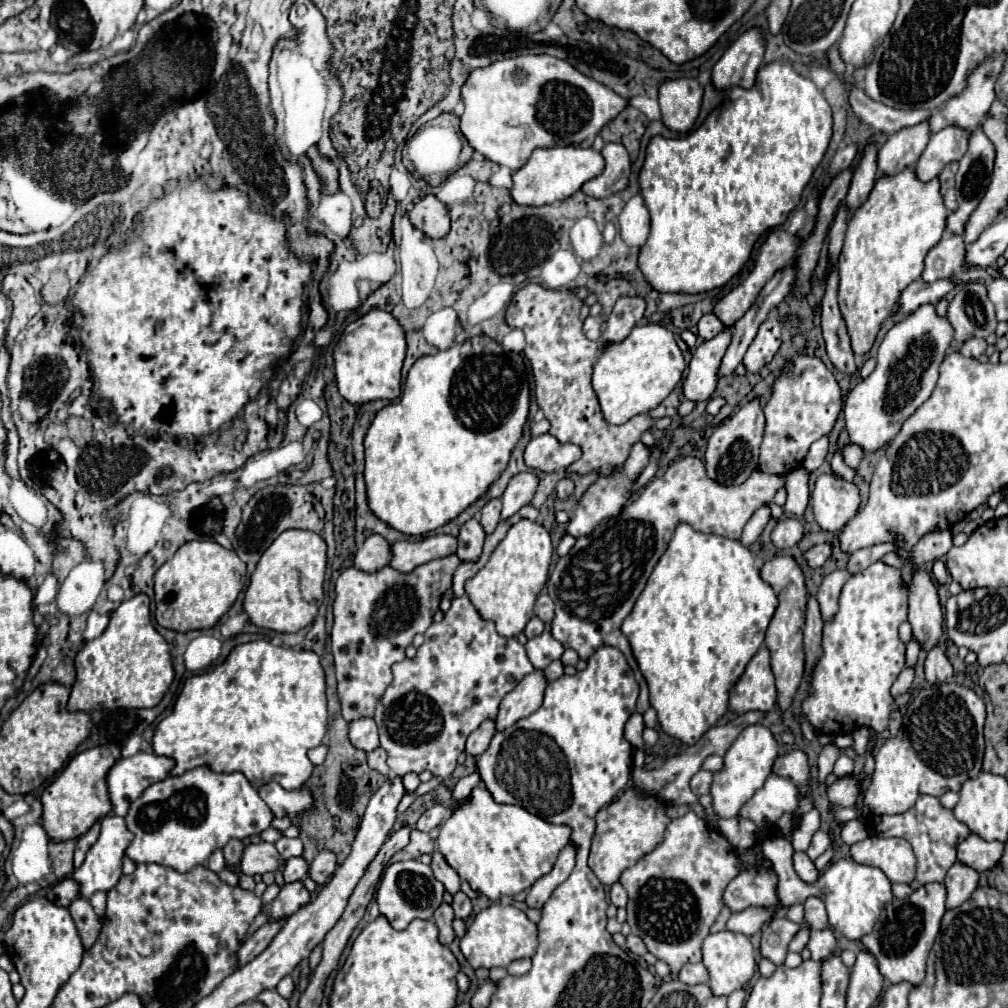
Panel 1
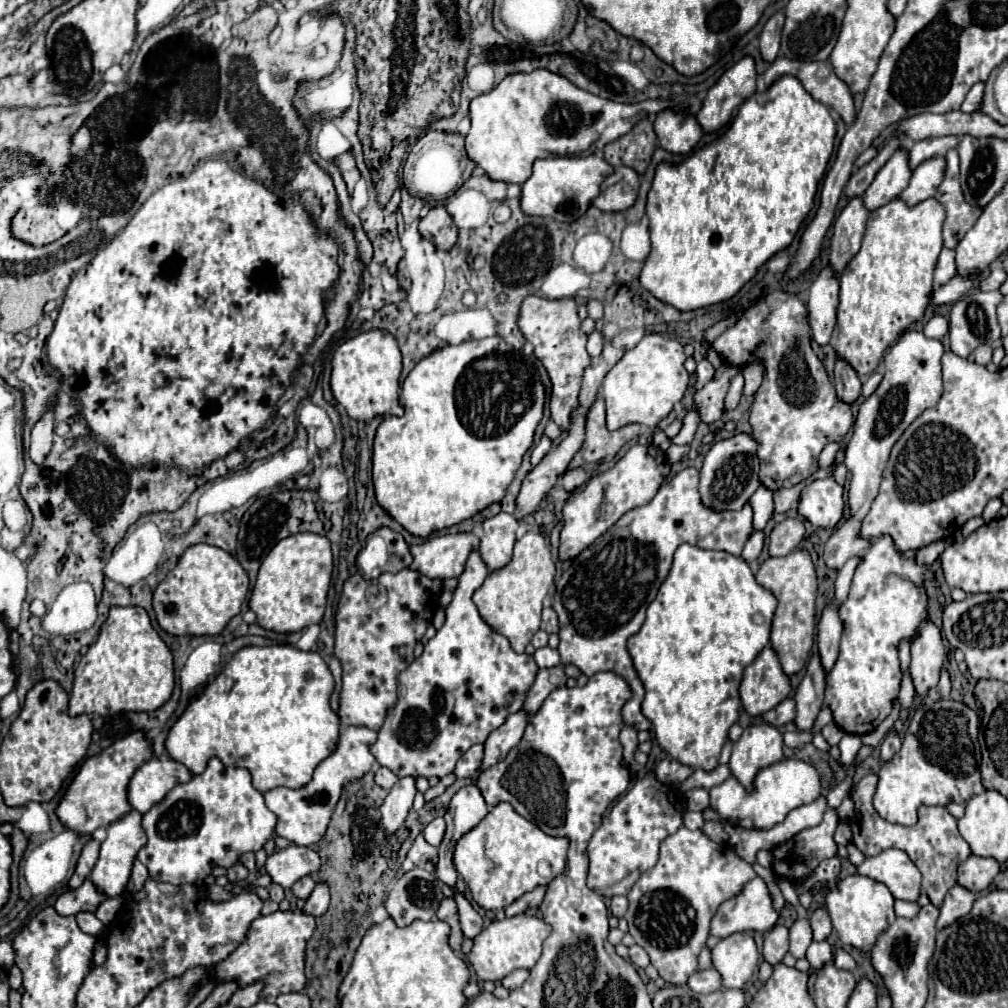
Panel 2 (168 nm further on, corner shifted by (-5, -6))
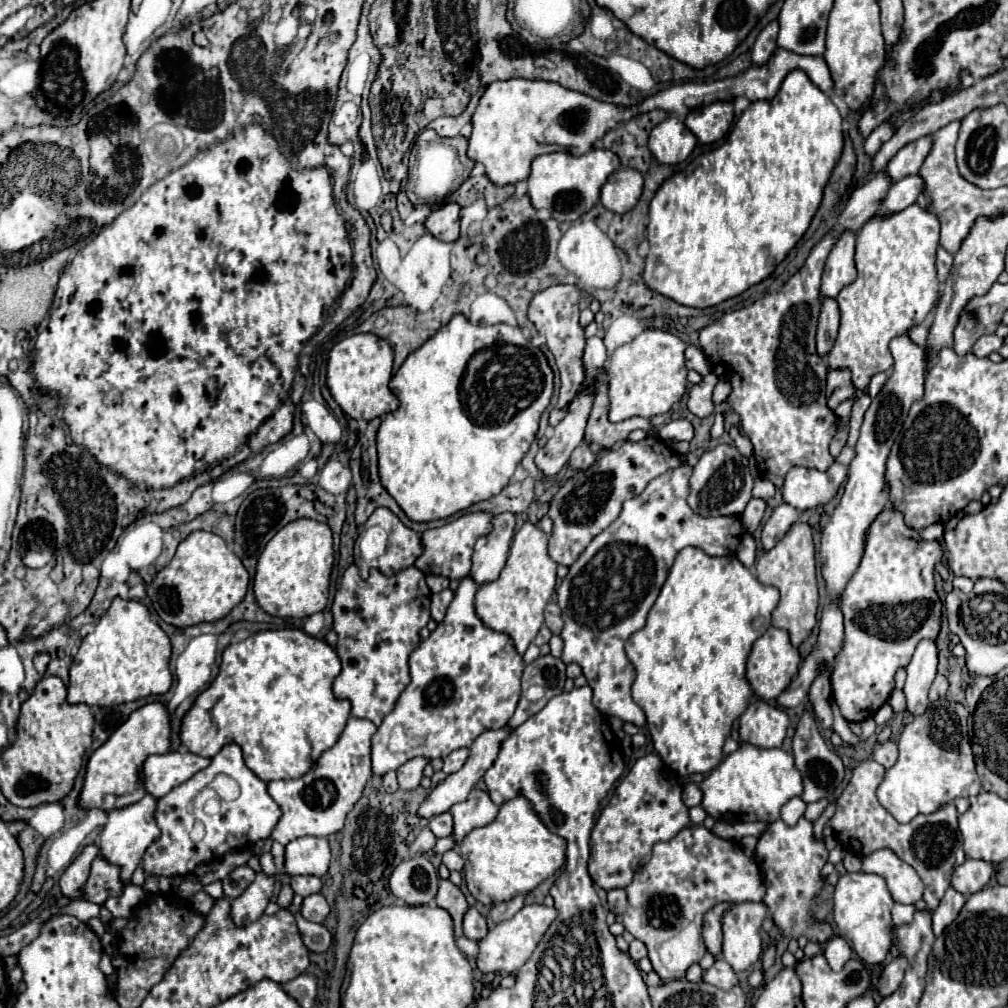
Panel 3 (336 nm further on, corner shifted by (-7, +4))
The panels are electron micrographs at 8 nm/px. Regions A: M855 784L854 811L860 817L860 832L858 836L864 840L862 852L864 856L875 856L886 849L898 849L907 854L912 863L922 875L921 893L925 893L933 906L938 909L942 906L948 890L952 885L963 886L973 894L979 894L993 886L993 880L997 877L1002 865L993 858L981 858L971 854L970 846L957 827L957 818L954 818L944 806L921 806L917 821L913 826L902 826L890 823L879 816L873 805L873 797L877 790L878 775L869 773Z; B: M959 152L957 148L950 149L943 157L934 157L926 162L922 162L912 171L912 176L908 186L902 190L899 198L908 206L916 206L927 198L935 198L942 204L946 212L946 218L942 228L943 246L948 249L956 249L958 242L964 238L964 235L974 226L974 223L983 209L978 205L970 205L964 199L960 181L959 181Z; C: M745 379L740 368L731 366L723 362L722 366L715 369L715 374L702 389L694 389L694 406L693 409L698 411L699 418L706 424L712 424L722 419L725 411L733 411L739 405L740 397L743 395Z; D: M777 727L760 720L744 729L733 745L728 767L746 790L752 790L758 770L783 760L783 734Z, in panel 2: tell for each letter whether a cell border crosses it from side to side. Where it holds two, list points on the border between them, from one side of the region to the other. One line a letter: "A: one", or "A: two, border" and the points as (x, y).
A: two, border (971, 855), (956, 868), (957, 883)
B: two, border (943, 156), (945, 160), (943, 177), (933, 197)
C: two, border (740, 373), (737, 373), (728, 383), (723, 398), (725, 410)
D: one

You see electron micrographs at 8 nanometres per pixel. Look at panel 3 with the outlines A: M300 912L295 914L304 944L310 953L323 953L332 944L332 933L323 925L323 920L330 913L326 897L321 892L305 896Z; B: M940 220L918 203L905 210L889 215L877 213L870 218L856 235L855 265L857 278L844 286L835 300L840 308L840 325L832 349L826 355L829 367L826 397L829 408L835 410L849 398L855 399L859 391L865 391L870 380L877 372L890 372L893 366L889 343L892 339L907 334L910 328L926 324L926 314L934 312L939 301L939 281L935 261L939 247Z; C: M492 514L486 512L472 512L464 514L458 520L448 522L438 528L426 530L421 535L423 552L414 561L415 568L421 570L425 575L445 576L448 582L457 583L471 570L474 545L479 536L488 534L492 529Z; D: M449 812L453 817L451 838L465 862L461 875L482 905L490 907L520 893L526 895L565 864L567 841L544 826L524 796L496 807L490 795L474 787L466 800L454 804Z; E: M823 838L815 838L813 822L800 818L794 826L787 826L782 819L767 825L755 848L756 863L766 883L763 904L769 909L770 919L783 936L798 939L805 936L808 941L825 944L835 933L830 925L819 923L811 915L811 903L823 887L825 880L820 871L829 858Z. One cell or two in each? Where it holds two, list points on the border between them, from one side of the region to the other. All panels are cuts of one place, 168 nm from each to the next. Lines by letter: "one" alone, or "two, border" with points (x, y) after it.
A: two, border (300, 912), (309, 921), (322, 923)
B: two, border (829, 369), (846, 367), (851, 373), (851, 382), (858, 391)
C: one
D: two, border (499, 807), (492, 821), (483, 826), (474, 827), (461, 840), (459, 845)
E: one

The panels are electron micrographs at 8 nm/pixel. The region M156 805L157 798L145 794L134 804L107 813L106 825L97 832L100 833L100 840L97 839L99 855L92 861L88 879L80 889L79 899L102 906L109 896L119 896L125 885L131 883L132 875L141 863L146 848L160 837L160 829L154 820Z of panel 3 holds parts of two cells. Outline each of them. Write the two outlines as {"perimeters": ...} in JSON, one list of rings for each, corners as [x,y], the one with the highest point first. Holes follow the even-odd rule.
{"perimeters":[[[[145,794],[134,804],[107,813],[106,825],[103,825],[97,832],[97,834],[100,833],[100,840],[97,839],[99,855],[106,862],[117,867],[122,884],[131,883],[132,875],[141,863],[146,848],[160,837],[160,829],[154,820],[156,805],[157,798]]],[[[98,855],[92,861],[88,879],[80,889],[79,899],[102,906],[109,896],[119,896],[124,887],[125,884],[122,884],[120,880],[120,872],[117,867]]]]}

